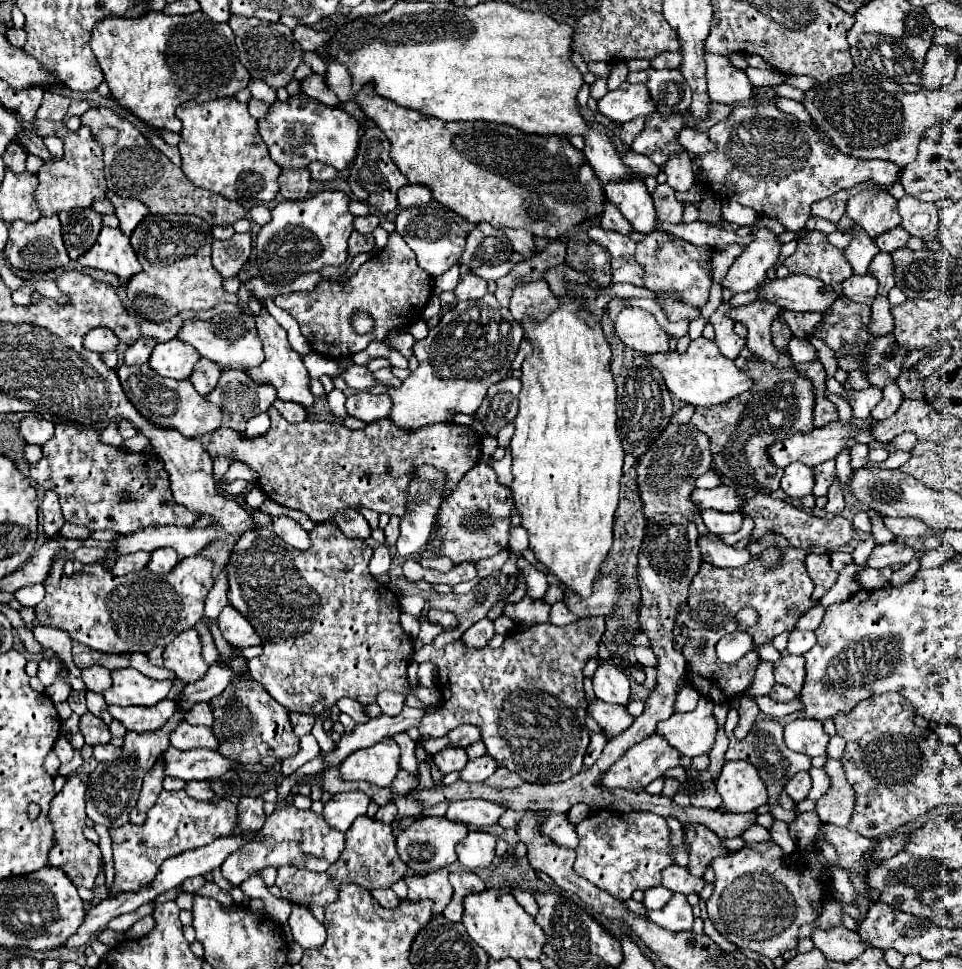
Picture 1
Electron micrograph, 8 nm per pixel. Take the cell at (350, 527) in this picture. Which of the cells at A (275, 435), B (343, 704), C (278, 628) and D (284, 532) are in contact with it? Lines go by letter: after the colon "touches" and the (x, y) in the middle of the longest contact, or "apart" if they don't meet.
A: touches (345, 509)
B: apart
C: touches (345, 533)
D: apart

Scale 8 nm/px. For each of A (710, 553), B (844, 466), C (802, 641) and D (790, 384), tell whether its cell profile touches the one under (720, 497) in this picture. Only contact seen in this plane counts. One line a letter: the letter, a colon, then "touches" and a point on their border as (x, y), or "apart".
A: apart
B: apart
C: apart
D: touches (728, 484)

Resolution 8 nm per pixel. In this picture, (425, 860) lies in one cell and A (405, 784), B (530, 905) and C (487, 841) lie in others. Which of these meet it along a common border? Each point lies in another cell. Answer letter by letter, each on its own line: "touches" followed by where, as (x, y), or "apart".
A: apart
B: apart
C: touches (458, 844)

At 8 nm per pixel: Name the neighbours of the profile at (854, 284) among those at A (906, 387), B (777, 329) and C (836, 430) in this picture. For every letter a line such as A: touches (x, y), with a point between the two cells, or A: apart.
A: apart
B: apart
C: apart

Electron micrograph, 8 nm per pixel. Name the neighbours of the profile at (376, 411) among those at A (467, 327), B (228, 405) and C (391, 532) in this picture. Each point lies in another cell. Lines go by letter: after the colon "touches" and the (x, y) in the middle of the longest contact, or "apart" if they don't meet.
A: touches (387, 396)
B: apart
C: apart

